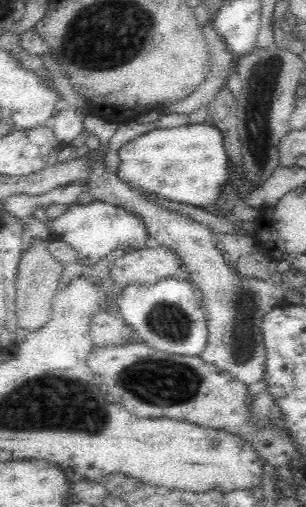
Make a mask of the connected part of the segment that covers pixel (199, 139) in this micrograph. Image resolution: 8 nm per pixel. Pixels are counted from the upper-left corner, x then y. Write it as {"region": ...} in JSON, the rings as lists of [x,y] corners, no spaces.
{"region":[[[209,122],[146,132],[126,142],[116,155],[120,159],[116,174],[121,181],[146,196],[192,206],[214,206],[222,191],[222,184],[226,184],[231,174],[224,153],[222,133]]]}

